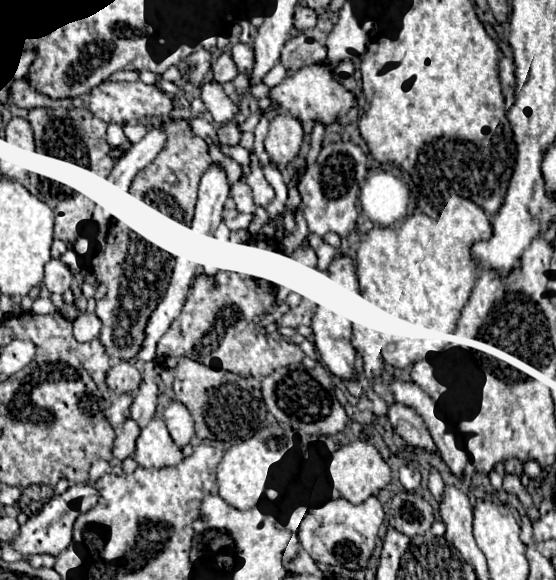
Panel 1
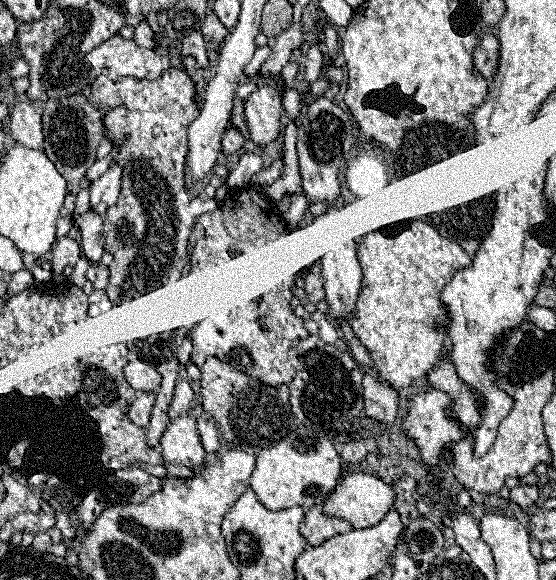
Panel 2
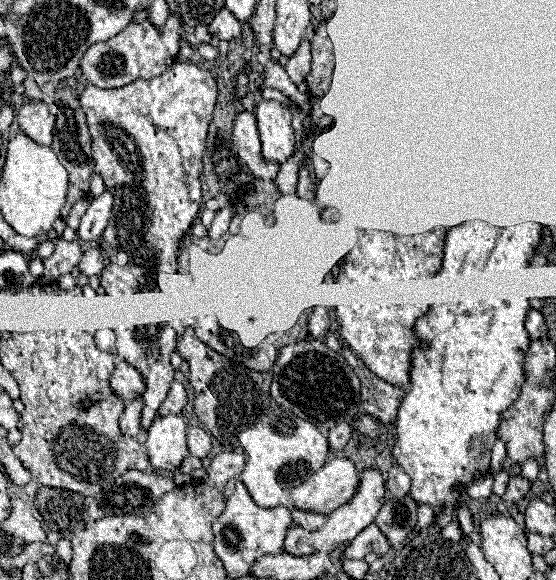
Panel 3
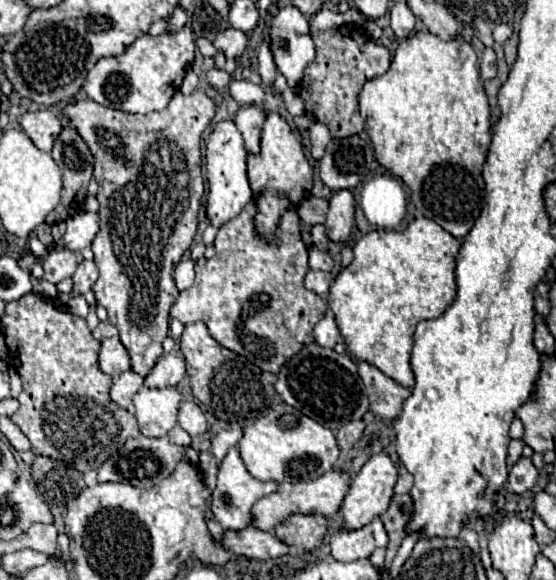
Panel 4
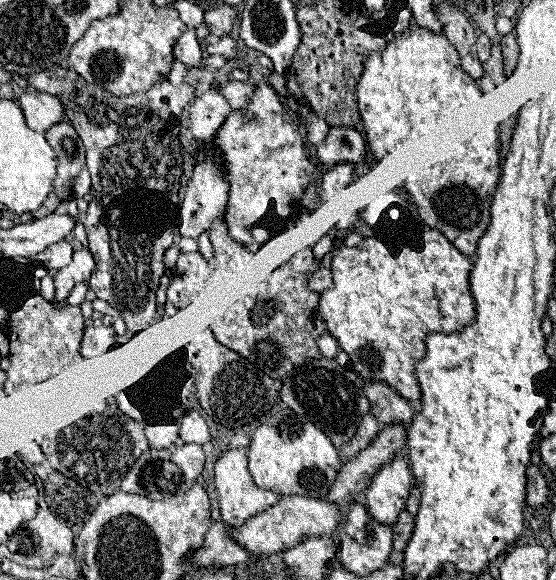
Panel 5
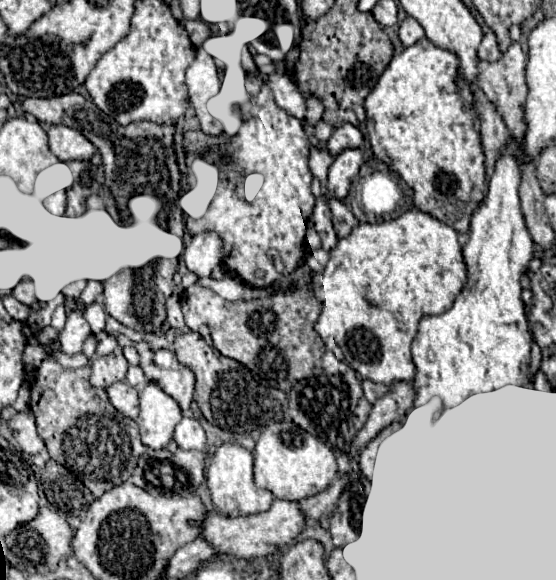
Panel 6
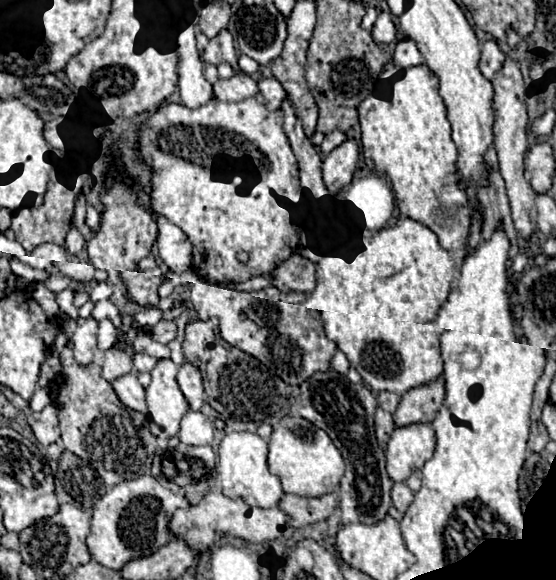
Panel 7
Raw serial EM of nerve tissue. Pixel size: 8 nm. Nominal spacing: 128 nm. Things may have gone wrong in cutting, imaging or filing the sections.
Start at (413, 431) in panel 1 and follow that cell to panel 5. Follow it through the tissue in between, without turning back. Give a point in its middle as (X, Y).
(389, 407)

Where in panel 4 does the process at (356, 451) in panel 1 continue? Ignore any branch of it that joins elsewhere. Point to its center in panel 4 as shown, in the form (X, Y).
(324, 496)

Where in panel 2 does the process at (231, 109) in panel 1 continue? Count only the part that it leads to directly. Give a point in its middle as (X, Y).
(195, 46)

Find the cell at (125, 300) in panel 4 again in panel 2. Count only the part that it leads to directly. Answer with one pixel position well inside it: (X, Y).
(147, 122)

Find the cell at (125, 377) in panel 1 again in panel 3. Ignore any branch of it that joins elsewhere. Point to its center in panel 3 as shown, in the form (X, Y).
(128, 383)

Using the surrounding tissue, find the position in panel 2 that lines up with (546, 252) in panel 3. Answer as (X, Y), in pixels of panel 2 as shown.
(554, 287)

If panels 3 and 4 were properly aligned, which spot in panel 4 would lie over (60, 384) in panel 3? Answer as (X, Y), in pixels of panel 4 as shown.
(54, 358)

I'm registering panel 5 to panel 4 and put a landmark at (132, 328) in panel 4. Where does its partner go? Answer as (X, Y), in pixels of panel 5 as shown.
(123, 313)

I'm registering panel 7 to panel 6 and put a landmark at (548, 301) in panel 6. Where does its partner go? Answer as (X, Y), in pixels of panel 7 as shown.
(538, 310)

